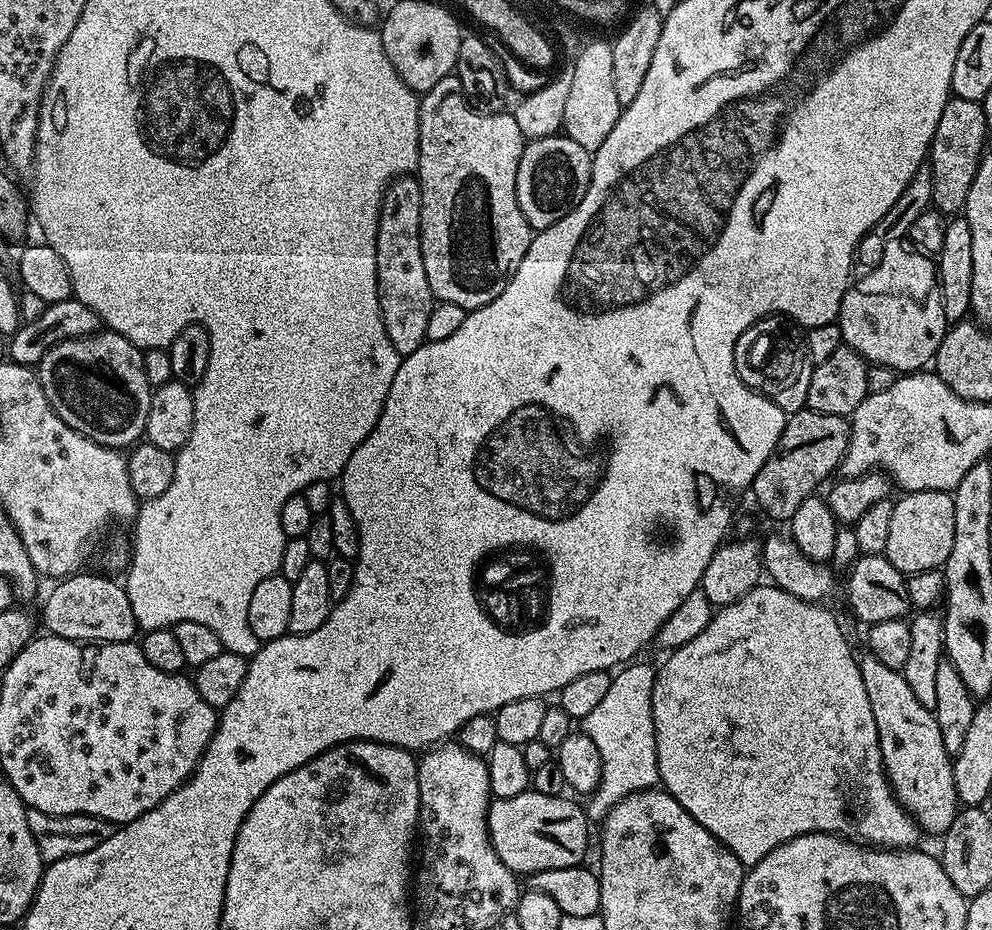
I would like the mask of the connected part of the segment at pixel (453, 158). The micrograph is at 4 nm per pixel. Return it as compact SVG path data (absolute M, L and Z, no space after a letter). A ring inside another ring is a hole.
M455 75L442 78L438 86L423 93L420 102L420 163L418 179L422 190L420 211L420 245L426 278L437 301L454 302L469 310L481 308L514 278L518 262L526 258L534 231L518 206L516 183L518 162L524 153L526 139L515 118L507 111L495 114L477 112L464 93Z

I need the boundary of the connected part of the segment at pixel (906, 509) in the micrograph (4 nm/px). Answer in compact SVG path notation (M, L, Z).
M910 492L901 495L901 497L901 500L899 501L897 499L892 506L892 513L890 514L890 539L886 541L884 555L888 557L890 563L893 564L898 571L905 574L930 570L931 568L943 569L946 558L950 558L950 546L954 546L954 502L952 501L952 492Z

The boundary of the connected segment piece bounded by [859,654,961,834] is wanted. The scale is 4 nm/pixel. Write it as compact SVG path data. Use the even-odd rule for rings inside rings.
M871 654L861 655L859 662L862 682L866 682L866 695L874 710L874 722L878 722L884 771L892 783L896 801L912 815L921 833L943 834L950 822L954 822L961 803L954 790L954 757L942 742L942 730L938 730L936 713L918 702L918 697L906 683L903 671L890 670L890 666L878 662L878 658Z

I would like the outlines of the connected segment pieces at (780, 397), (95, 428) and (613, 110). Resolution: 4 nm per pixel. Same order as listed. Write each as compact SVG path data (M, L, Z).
M765 318L751 324L734 346L734 366L738 378L745 386L762 394L770 402L774 402L774 406L778 406L785 414L805 411L806 394L810 390L814 365L808 359L808 352L804 349L804 336L798 331L795 323L784 318Z
M97 330L93 336L64 340L48 349L38 365L40 385L50 406L58 414L58 418L66 422L66 426L78 430L78 434L90 438L95 444L124 450L135 445L144 436L146 414L150 414L150 398L154 384L148 381L144 356L145 353L132 345L122 334Z
M589 41L576 55L570 68L572 90L564 109L563 133L590 153L595 153L617 124L622 106L614 87L614 56L609 41Z

